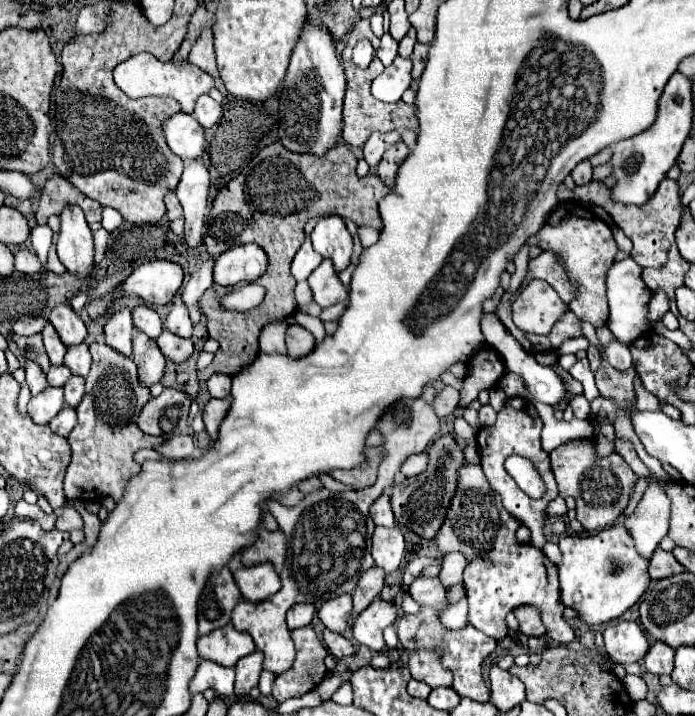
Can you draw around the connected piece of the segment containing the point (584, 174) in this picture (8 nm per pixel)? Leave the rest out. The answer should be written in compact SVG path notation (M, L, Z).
M580 161L570 173L570 177L576 181L576 185L586 185L592 181L592 165L588 161Z

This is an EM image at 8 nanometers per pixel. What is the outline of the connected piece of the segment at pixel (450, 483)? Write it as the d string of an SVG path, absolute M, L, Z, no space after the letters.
M452 433L438 437L428 447L428 469L412 479L404 479L402 483L392 487L391 505L396 515L396 521L406 525L410 531L418 533L424 539L434 539L434 535L440 531L448 507L452 503L452 497L458 487L458 471L462 465L466 465L466 457L462 447L458 445L456 437Z

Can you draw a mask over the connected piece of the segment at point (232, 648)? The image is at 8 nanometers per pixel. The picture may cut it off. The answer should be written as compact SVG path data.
M230 623L220 629L214 629L212 633L204 635L204 637L198 637L200 657L226 665L226 667L234 667L236 661L250 655L254 649L256 649L256 645L248 637L248 633L234 629L234 625L230 625Z

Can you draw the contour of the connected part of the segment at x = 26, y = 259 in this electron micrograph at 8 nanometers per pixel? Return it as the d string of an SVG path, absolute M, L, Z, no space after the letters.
M20 249L20 251L14 255L14 265L16 265L16 271L26 273L26 275L34 275L34 273L42 271L42 265L40 265L36 253L32 253L32 251L28 251L28 249Z

